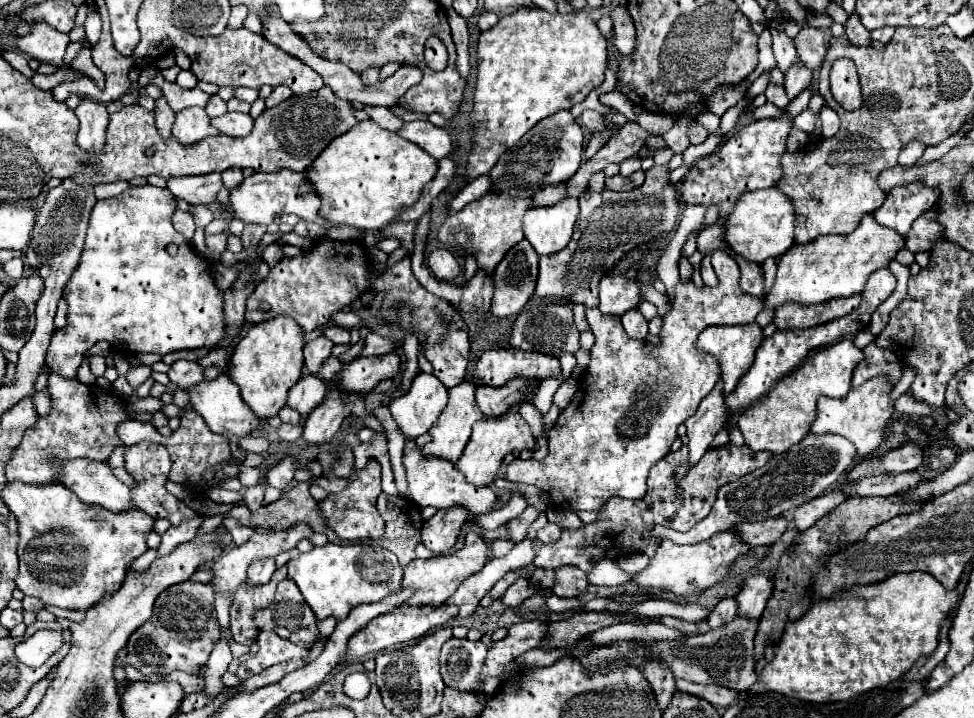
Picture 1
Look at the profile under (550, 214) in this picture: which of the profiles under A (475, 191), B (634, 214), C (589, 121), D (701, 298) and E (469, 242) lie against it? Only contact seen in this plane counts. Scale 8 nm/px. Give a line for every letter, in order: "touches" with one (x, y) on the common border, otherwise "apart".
A: apart
B: touches (571, 234)
C: apart
D: apart
E: touches (521, 222)

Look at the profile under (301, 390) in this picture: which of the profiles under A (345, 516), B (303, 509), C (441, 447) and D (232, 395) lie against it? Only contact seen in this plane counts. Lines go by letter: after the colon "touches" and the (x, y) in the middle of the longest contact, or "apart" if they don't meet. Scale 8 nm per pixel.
A: apart
B: apart
C: apart
D: apart

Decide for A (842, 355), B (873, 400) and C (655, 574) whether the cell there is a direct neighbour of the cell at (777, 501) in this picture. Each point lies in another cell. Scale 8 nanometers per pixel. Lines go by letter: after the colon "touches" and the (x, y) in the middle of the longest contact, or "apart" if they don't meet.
A: touches (791, 446)
B: touches (840, 436)
C: touches (698, 541)

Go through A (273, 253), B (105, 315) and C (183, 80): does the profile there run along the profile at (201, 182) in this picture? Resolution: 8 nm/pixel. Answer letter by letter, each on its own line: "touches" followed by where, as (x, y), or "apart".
A: apart
B: touches (171, 192)
C: apart

